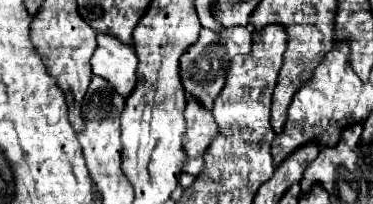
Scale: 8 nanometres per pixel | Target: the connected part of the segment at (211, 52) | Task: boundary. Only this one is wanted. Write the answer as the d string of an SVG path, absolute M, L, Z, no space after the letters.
M237 25L237 27L223 27L221 31L201 29L199 41L195 45L191 45L183 53L183 59L181 59L181 79L183 79L185 91L195 95L203 103L203 107L211 109L215 97L223 89L231 55L251 53L251 37L253 37L253 33L251 33L251 29L247 25L245 27L241 27L241 25Z

